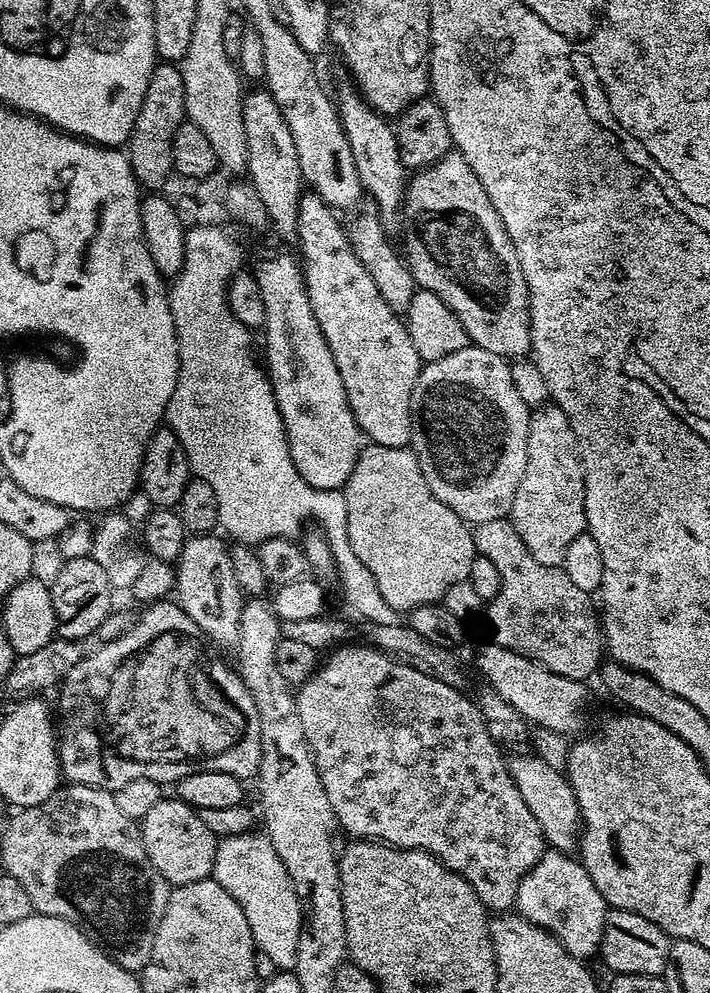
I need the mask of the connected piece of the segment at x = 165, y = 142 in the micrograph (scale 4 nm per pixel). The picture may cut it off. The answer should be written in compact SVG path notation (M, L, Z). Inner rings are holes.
M172 62L157 63L156 69L150 74L150 82L142 98L142 110L138 110L138 118L134 118L134 126L126 145L128 161L141 189L163 189L160 187L167 182L168 175L173 175L174 134L185 120L184 83L180 69Z

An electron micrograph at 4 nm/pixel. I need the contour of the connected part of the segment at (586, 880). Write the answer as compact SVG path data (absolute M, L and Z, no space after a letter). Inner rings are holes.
M544 851L540 861L518 882L514 908L531 924L545 928L577 960L587 961L588 956L599 953L610 909L583 864L569 853Z

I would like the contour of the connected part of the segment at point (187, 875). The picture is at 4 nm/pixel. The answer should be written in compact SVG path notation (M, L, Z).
M162 798L142 821L144 845L150 862L168 879L169 885L189 884L212 876L218 837L202 822L199 811L179 798Z

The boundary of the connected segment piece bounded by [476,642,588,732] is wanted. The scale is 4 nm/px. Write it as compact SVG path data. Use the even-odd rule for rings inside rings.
M485 642L476 652L476 668L481 672L483 683L489 684L518 714L522 714L524 719L533 725L541 724L544 728L549 728L552 732L576 732L580 728L580 723L584 720L584 707L588 704L588 692L585 685L579 680L571 680L562 674L554 674L546 670L538 662L526 658L522 654L514 654L514 650L506 650L502 646L491 642Z

